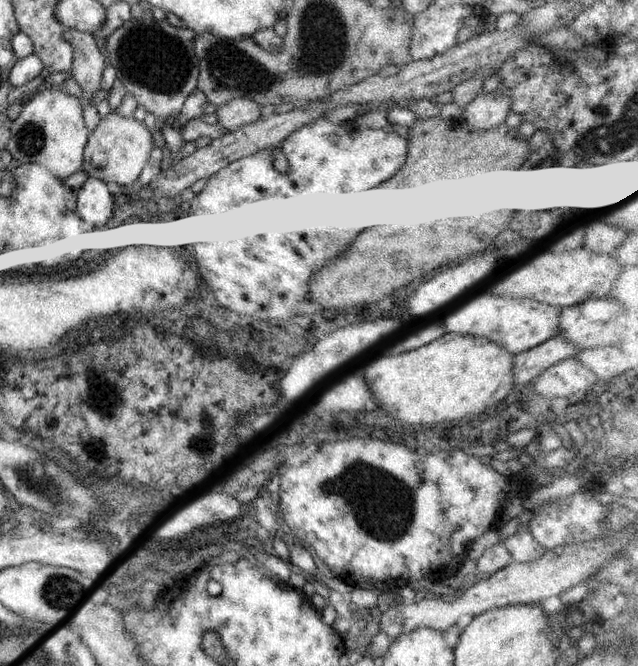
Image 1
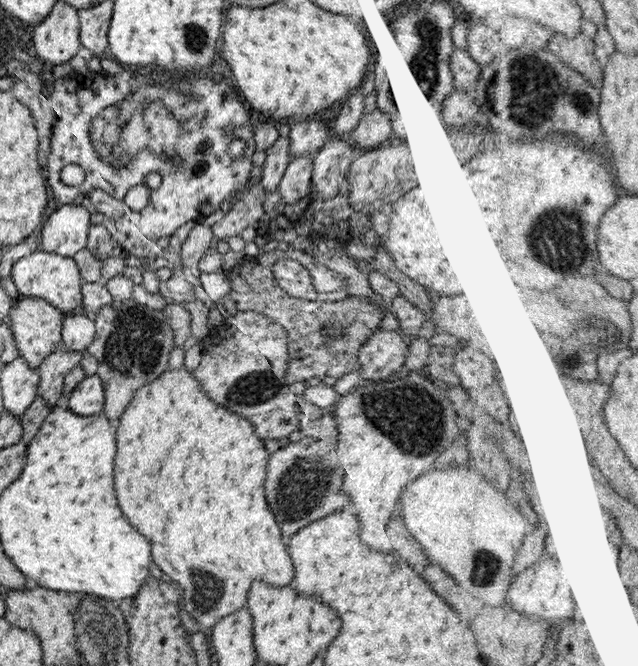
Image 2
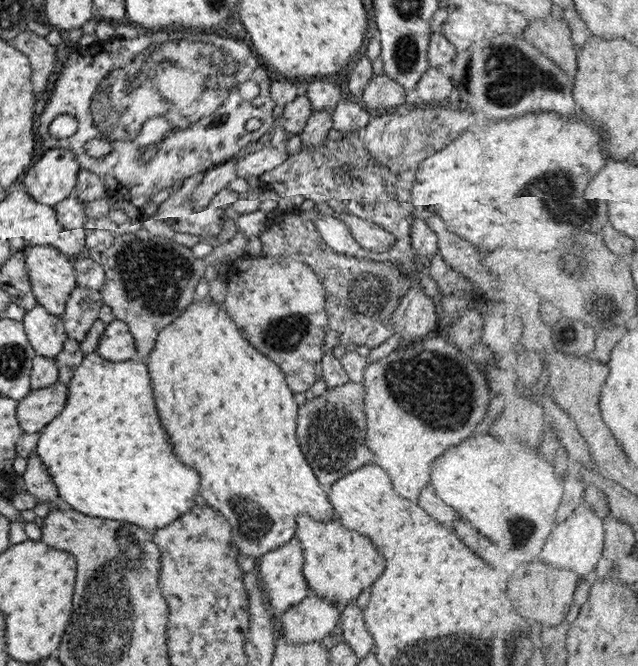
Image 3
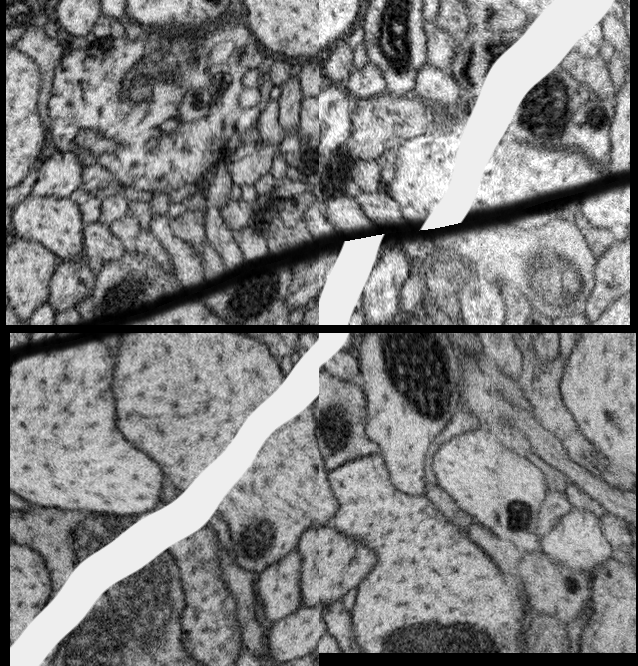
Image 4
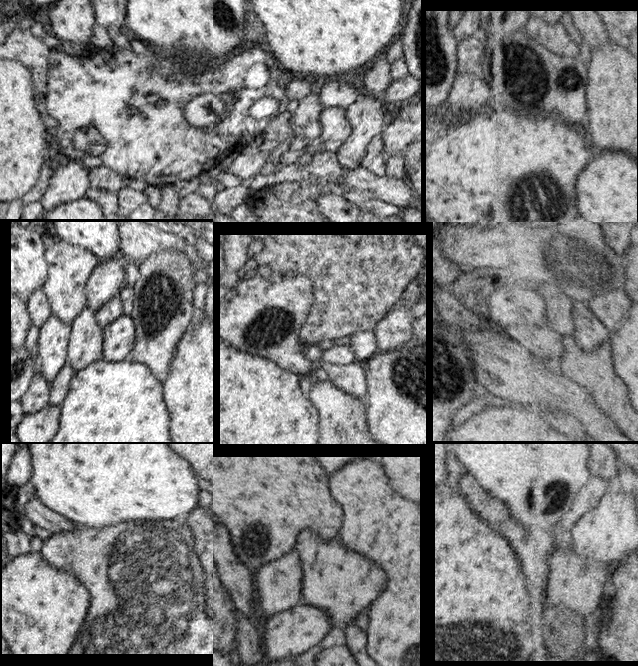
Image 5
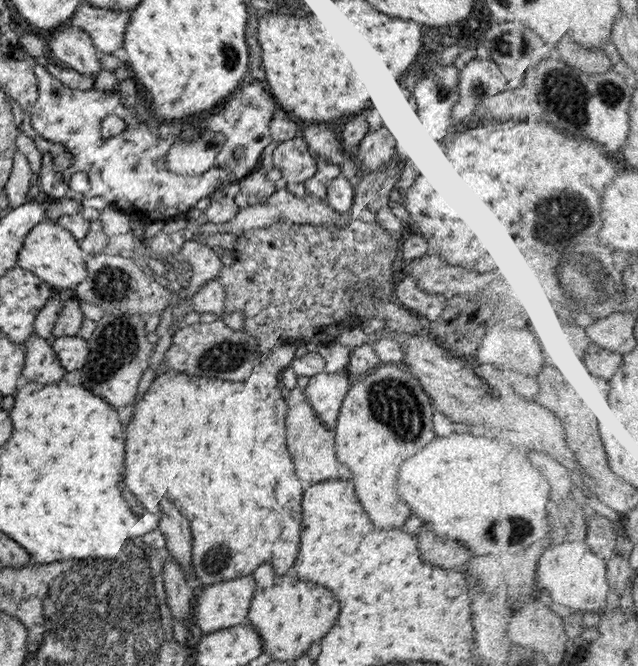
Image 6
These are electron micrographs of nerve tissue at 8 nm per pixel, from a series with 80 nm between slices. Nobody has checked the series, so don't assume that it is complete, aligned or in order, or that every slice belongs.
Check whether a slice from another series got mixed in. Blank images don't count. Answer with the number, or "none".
1

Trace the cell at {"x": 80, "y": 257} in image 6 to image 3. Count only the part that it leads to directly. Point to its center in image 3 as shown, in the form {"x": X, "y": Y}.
{"x": 17, "y": 222}

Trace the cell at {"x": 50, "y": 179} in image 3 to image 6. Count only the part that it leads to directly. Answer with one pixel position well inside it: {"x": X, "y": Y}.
{"x": 8, "y": 234}

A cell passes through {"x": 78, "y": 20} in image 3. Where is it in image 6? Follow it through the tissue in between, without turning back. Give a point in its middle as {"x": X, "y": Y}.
{"x": 72, "y": 46}

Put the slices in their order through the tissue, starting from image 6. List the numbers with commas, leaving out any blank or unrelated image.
6, 5, 4, 2, 3

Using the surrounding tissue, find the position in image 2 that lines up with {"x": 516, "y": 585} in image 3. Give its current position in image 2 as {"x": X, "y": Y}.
{"x": 483, "y": 622}

